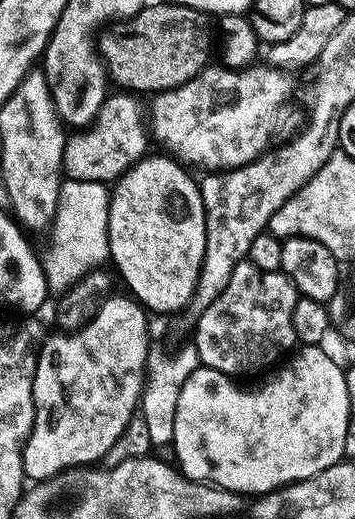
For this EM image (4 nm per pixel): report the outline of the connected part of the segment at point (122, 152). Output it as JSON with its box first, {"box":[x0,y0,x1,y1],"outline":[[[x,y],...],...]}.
{"box":[63,95,149,185],"outline":[[[108,95],[95,119],[67,136],[63,150],[63,176],[66,179],[110,185],[148,155],[149,130],[145,125],[144,111],[142,114],[139,110],[134,95],[119,95],[123,96]]]}

